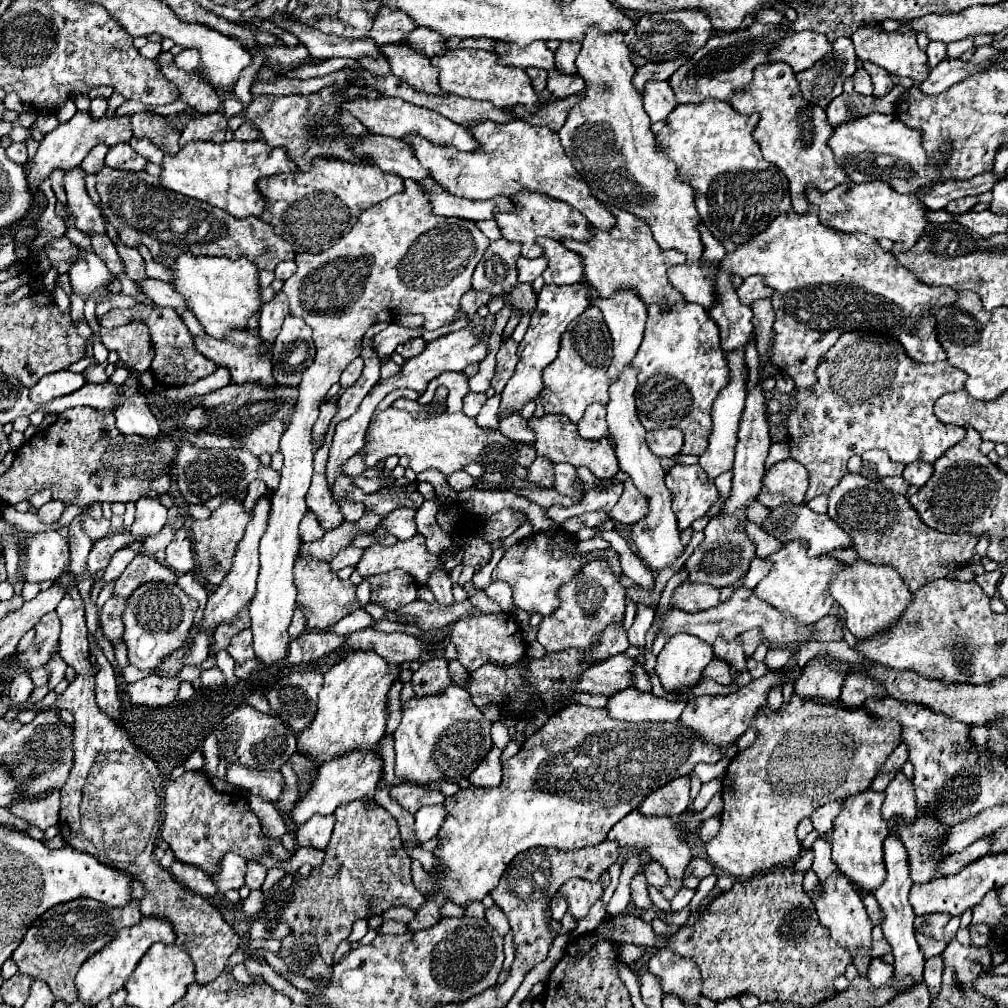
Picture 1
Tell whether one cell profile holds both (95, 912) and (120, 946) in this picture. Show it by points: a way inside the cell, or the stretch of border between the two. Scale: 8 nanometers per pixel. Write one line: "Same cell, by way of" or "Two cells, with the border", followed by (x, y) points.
Two cells, with the border (78, 1000), (74, 980), (83, 963), (88, 958), (91, 958), (91, 955), (94, 955), (97, 951), (111, 943), (121, 929), (134, 927), (144, 917)

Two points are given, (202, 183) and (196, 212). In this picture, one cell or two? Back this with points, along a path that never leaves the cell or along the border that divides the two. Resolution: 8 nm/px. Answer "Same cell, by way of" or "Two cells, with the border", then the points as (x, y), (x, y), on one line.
Two cells, with the border (173, 191), (176, 191), (176, 194), (186, 195), (188, 198), (198, 199), (200, 202), (207, 202), (209, 205), (225, 211)

